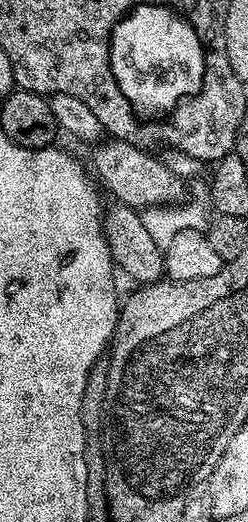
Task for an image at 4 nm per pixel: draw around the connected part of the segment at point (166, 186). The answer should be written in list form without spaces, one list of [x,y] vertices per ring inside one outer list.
[[[111,140],[108,144],[99,144],[94,155],[93,170],[99,179],[116,195],[119,202],[137,209],[148,209],[153,206],[179,204],[185,195],[185,180],[171,171],[167,162],[163,163],[152,156],[145,148],[134,146],[124,140]]]

